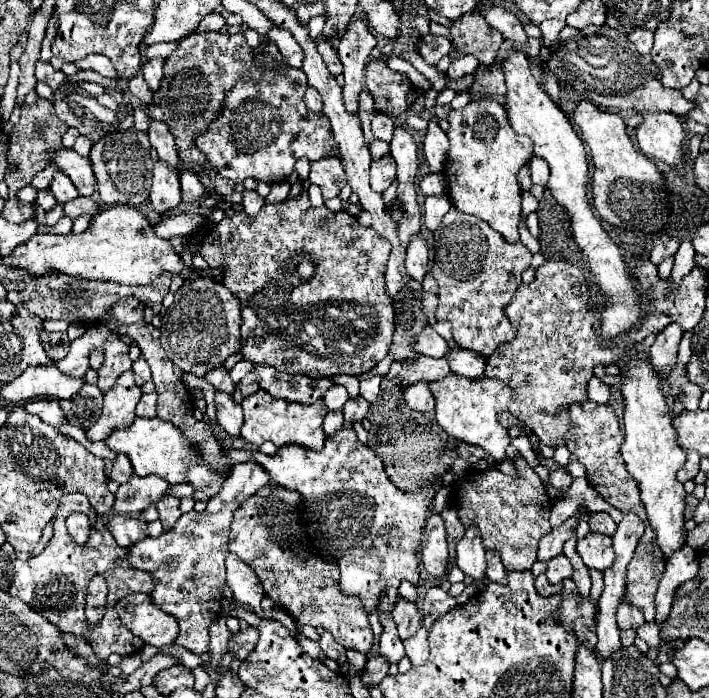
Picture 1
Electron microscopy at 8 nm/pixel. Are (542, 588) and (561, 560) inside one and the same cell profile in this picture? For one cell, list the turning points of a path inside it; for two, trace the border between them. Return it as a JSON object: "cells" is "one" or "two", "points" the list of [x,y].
{"cells":"two","points":[[544,573],[551,584],[555,585],[558,583],[562,583]]}

